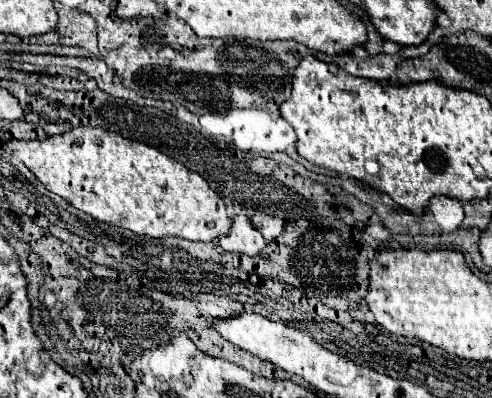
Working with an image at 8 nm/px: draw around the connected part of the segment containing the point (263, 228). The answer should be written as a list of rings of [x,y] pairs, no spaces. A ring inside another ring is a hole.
[[[255,215],[253,225],[255,229],[261,231],[265,241],[273,241],[285,231],[285,221],[279,217],[269,217],[269,215]]]

